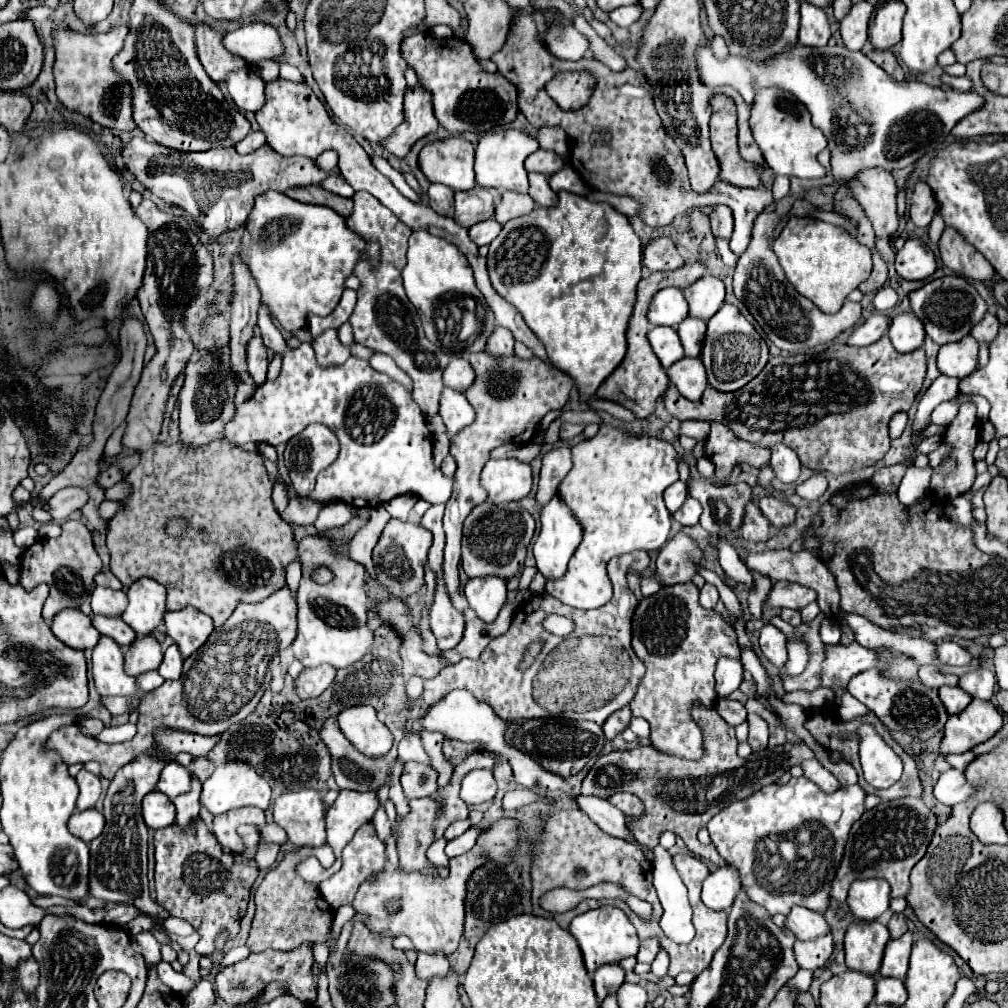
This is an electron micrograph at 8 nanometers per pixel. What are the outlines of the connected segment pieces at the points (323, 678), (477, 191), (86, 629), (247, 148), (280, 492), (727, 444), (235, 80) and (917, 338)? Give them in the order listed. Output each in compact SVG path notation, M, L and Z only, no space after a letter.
M321 664L317 668L305 668L295 680L295 690L301 698L315 698L323 694L335 680L335 668L331 664Z
M479 186L469 192L455 192L455 222L471 228L477 222L493 218L495 194L495 190Z
M61 610L53 622L51 632L69 648L91 650L99 640L99 632L93 628L91 618L81 610Z
M261 130L257 132L249 132L249 136L245 140L241 140L235 148L241 152L241 154L247 154L247 152L253 152L257 148L261 148L265 144L265 134Z
M277 480L275 484L275 490L273 490L273 504L277 508L277 512L283 512L287 508L287 494L285 494L285 488L281 486L281 480Z
M711 424L709 436L705 438L705 456L715 464L715 480L723 482L735 466L767 466L771 460L771 450L735 438L735 434L723 424Z
M249 68L229 74L227 90L235 104L245 112L259 112L265 106L265 82Z
M913 312L897 314L889 326L889 338L897 352L911 352L923 346L925 340L923 322Z

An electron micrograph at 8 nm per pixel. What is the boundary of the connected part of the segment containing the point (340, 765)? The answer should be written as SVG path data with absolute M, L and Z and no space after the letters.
M335 718L325 720L321 728L321 740L329 748L331 754L331 770L339 788L345 790L379 790L383 780L389 774L389 766L383 758L371 758L357 748L343 736Z

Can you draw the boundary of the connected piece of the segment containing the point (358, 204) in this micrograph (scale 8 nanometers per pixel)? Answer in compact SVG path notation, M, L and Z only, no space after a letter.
M355 192L353 202L355 202L353 214L347 218L349 228L361 234L363 238L377 240L381 244L381 264L375 272L367 266L365 260L361 260L355 266L355 276L361 278L361 288L357 292L357 306L349 318L349 324L353 328L353 338L355 342L375 352L391 356L395 364L411 376L413 400L419 404L423 416L431 418L439 412L439 398L443 392L441 374L449 362L449 356L445 356L441 350L437 350L435 344L431 344L425 338L417 310L407 300L407 294L403 290L401 268L405 266L407 240L413 230L407 224L403 224L389 208L385 208L369 192Z

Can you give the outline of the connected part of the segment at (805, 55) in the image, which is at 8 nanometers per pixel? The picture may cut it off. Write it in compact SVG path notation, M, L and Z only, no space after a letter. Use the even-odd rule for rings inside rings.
M709 46L699 48L695 58L701 80L707 86L729 84L747 104L753 102L753 92L757 86L779 86L781 90L795 94L797 100L807 106L811 116L817 118L817 128L825 132L829 142L827 148L831 150L835 182L821 188L829 198L835 196L841 184L855 180L857 174L867 168L893 172L915 164L929 152L939 150L951 128L983 104L981 96L975 92L945 92L915 80L897 82L873 60L863 56L863 52L851 52L845 46L795 46L761 64L741 60L737 56L729 56L727 60L719 62ZM813 68L817 68L817 72ZM839 120L845 124L843 132L837 128Z

